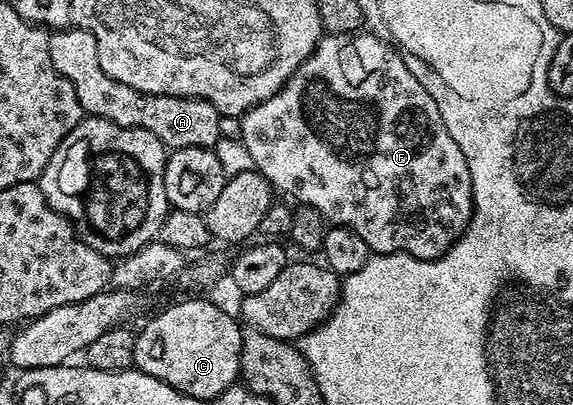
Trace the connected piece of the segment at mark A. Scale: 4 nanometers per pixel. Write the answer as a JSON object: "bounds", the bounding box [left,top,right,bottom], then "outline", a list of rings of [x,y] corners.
{"bounds":[49,26,222,150],"outline":[[[70,26],[54,31],[49,37],[49,49],[51,50],[51,66],[55,66],[55,70],[59,70],[59,74],[63,74],[63,78],[67,78],[67,82],[71,82],[71,86],[75,86],[75,94],[81,103],[82,113],[117,124],[121,128],[142,128],[147,130],[151,134],[155,134],[155,138],[159,138],[159,142],[169,150],[179,148],[214,149],[217,141],[221,139],[219,122],[222,115],[215,106],[211,106],[211,102],[200,100],[198,96],[147,94],[127,86],[115,78],[111,78],[111,74],[107,74],[103,70],[103,66],[99,66],[95,34],[91,34],[87,29]]]}

